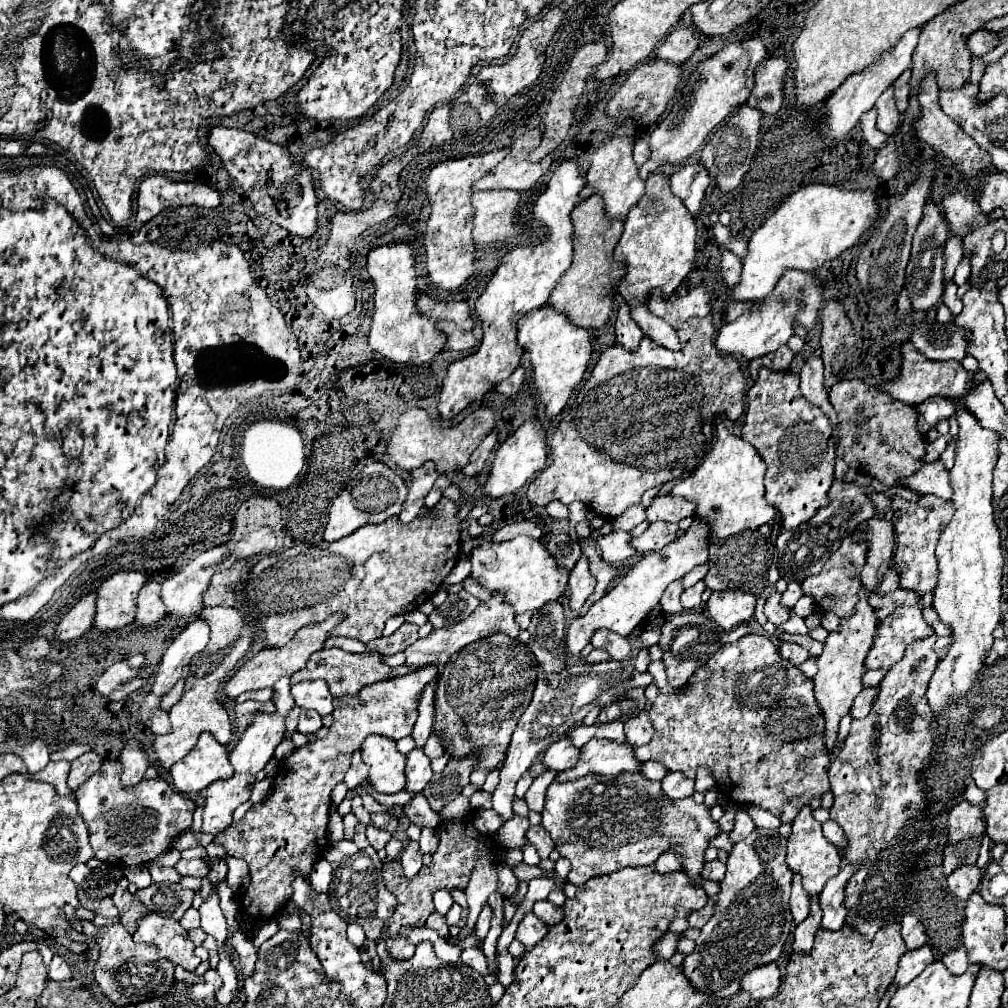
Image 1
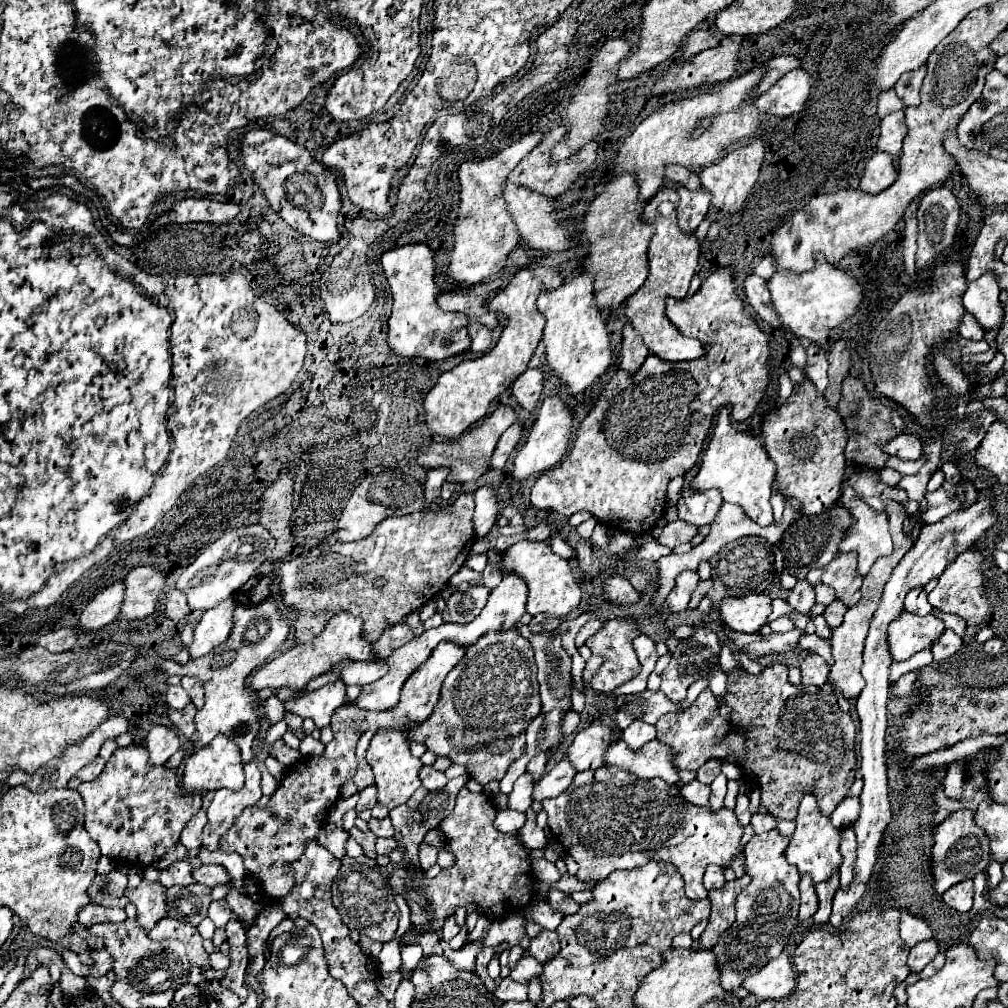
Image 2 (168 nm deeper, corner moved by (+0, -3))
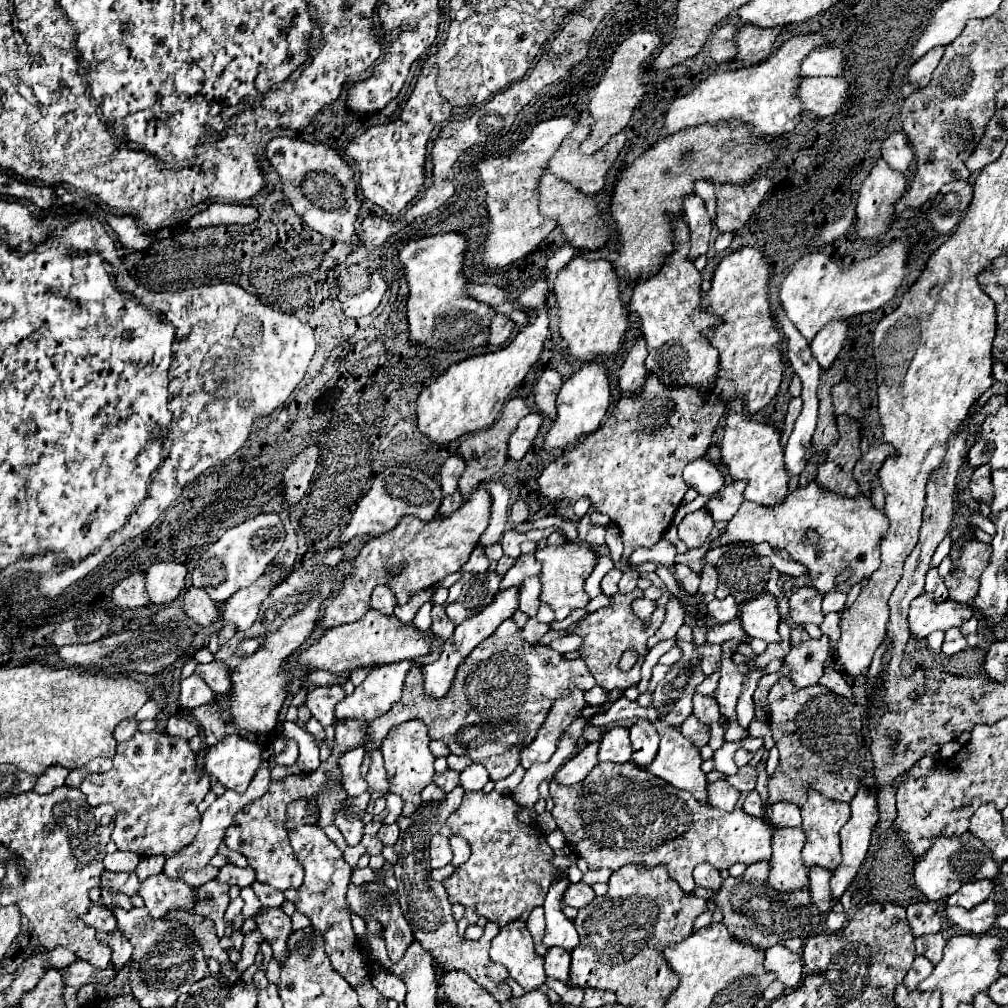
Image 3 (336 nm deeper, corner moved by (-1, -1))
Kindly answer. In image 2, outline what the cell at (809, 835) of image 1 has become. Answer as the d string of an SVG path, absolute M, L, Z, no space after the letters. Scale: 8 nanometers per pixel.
M803 795L801 799L801 805L799 805L799 815L795 819L797 823L797 829L791 837L791 843L785 851L787 855L787 861L793 863L799 873L809 873L813 883L819 883L819 881L827 881L841 865L841 853L839 853L839 829L835 829L831 823L829 823L829 817L823 817L819 813L819 807L817 807L817 801L813 795Z

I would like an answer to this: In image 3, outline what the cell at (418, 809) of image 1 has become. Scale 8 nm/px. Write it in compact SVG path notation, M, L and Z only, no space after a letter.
M430 783L424 791L422 791L422 799L424 801L440 801L440 799L444 799L446 797L446 793L436 785L436 783Z

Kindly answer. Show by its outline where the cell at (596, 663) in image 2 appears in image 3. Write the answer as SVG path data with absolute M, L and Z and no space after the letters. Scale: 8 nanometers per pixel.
M506 619L490 639L460 663L446 697L432 699L423 692L423 680L422 666L415 664L406 675L402 699L394 703L386 717L370 725L372 741L364 745L366 759L362 775L370 767L370 749L380 747L394 725L408 719L422 719L430 729L430 737L448 743L454 755L468 755L474 763L484 765L492 781L506 779L520 765L520 751L534 741L554 699L568 695L574 687L592 689L596 685L580 657L566 661L552 647L530 645L512 619Z

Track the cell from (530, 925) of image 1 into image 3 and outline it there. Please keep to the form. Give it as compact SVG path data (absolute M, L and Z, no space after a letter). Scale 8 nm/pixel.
M552 947L548 949L546 957L544 957L544 969L548 977L560 979L564 983L570 981L570 953L562 947Z

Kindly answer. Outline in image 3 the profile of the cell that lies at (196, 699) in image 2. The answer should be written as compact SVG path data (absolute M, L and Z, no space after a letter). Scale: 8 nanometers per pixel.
M212 661L208 665L198 665L194 675L202 677L216 693L228 693L230 691L230 669L222 661Z

